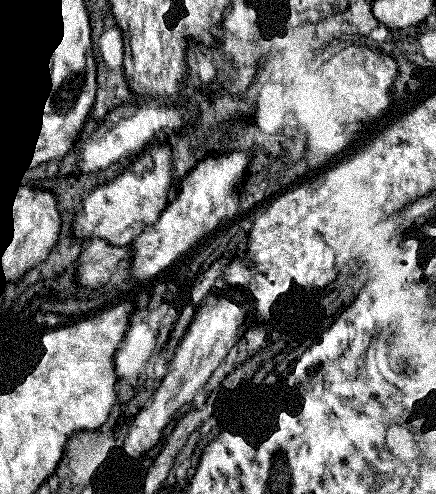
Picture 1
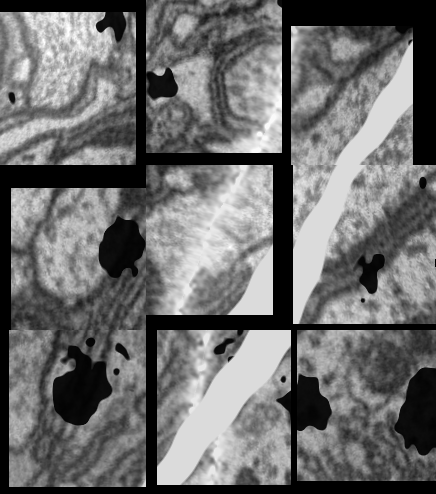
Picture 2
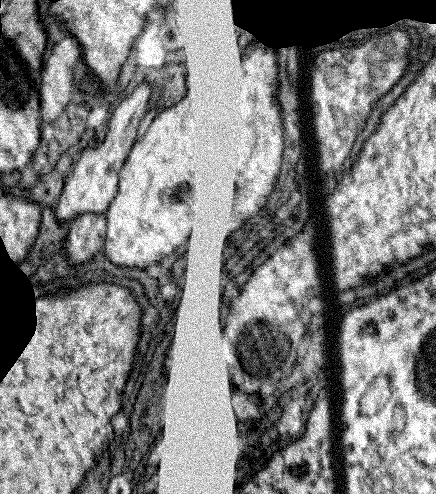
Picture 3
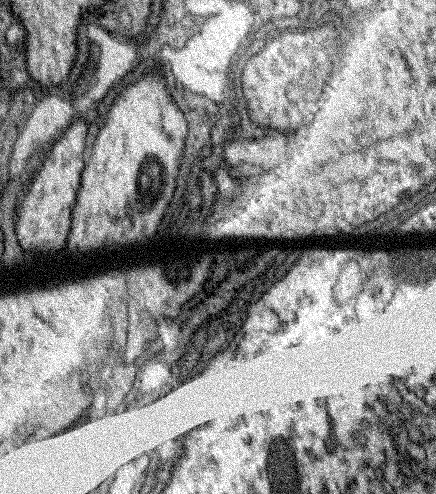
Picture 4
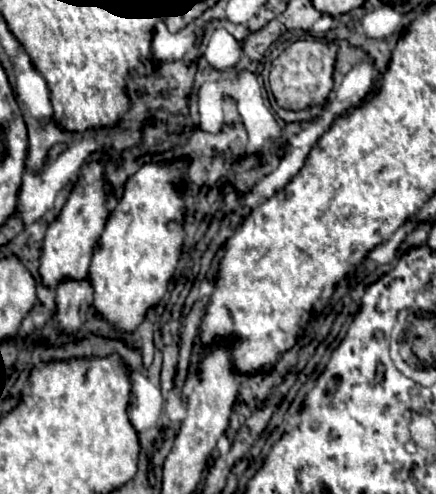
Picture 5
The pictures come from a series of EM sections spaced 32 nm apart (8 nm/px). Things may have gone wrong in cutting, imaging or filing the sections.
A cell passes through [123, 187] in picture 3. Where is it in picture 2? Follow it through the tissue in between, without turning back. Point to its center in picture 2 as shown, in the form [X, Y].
[90, 219]

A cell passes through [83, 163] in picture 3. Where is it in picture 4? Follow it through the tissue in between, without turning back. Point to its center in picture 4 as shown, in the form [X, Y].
[47, 215]

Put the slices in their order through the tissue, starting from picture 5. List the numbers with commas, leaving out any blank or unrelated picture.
5, 1, 2, 4, 3

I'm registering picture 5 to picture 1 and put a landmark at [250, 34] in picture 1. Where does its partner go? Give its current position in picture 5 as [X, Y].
[174, 43]

